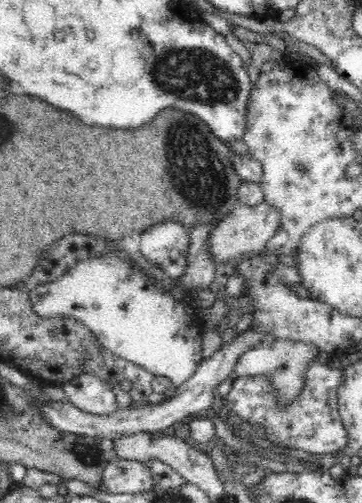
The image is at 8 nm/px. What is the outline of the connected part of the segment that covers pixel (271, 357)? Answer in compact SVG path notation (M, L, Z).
M268 337L264 343L254 346L254 349L244 353L236 361L236 367L230 373L228 381L233 383L240 377L266 376L268 382L272 382L276 404L278 406L290 406L295 403L294 399L304 390L305 374L319 353L319 347L313 344L291 340L274 340Z

